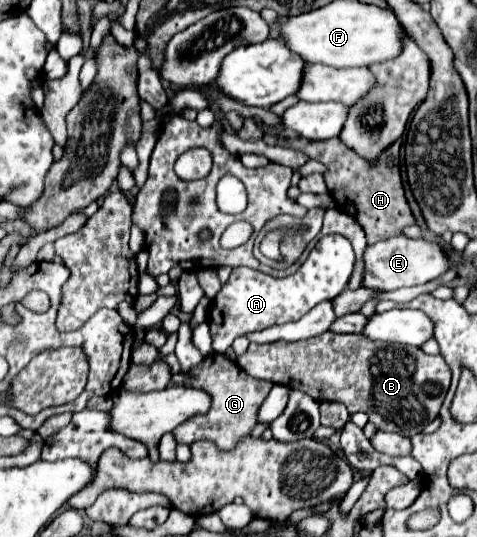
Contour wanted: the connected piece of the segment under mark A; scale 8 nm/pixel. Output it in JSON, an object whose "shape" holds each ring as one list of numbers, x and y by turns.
{"shape":[[326,235,322,237,302,267,290,275,276,279,262,271,250,267,234,267,230,279,216,293,214,303,208,309,208,325,212,335,212,347,216,353,226,353,232,341,240,335,262,331,272,325,284,325,290,321,298,321,320,301,330,301,340,295,354,269,354,249,350,241,342,235]]}

